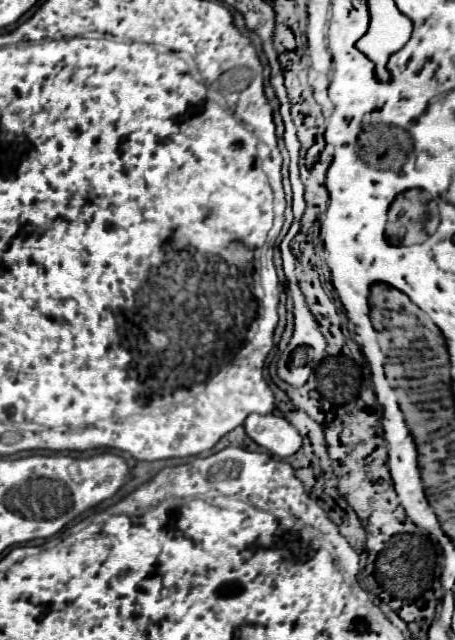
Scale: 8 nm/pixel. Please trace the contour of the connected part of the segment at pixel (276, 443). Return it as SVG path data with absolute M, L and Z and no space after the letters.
M251 414L245 420L247 434L273 456L289 458L301 448L301 434L293 424L281 416L273 414Z

